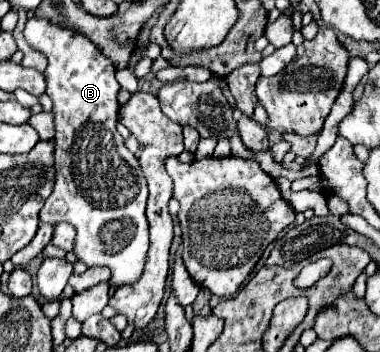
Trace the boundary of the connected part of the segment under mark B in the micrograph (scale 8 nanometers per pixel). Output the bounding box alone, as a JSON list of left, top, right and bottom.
[24,16,148,288]

